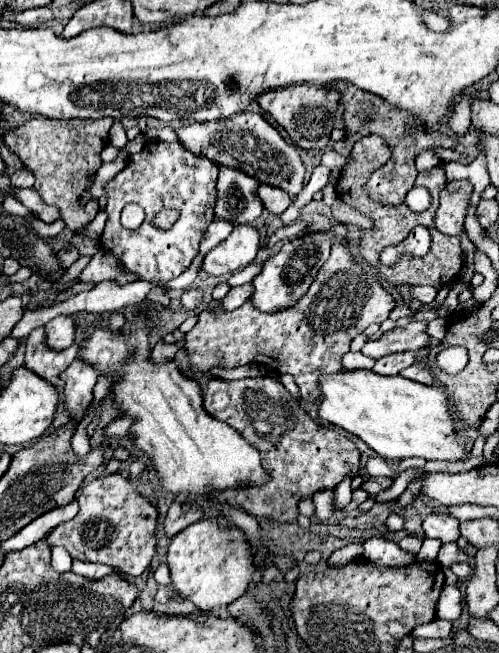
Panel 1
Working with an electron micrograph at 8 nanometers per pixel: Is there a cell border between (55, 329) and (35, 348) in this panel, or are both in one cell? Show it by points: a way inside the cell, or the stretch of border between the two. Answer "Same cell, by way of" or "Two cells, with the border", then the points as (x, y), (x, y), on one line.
Two cells, with the border (45, 326), (45, 343), (48, 343), (48, 346), (52, 348), (53, 351), (60, 351), (71, 346), (74, 346)

